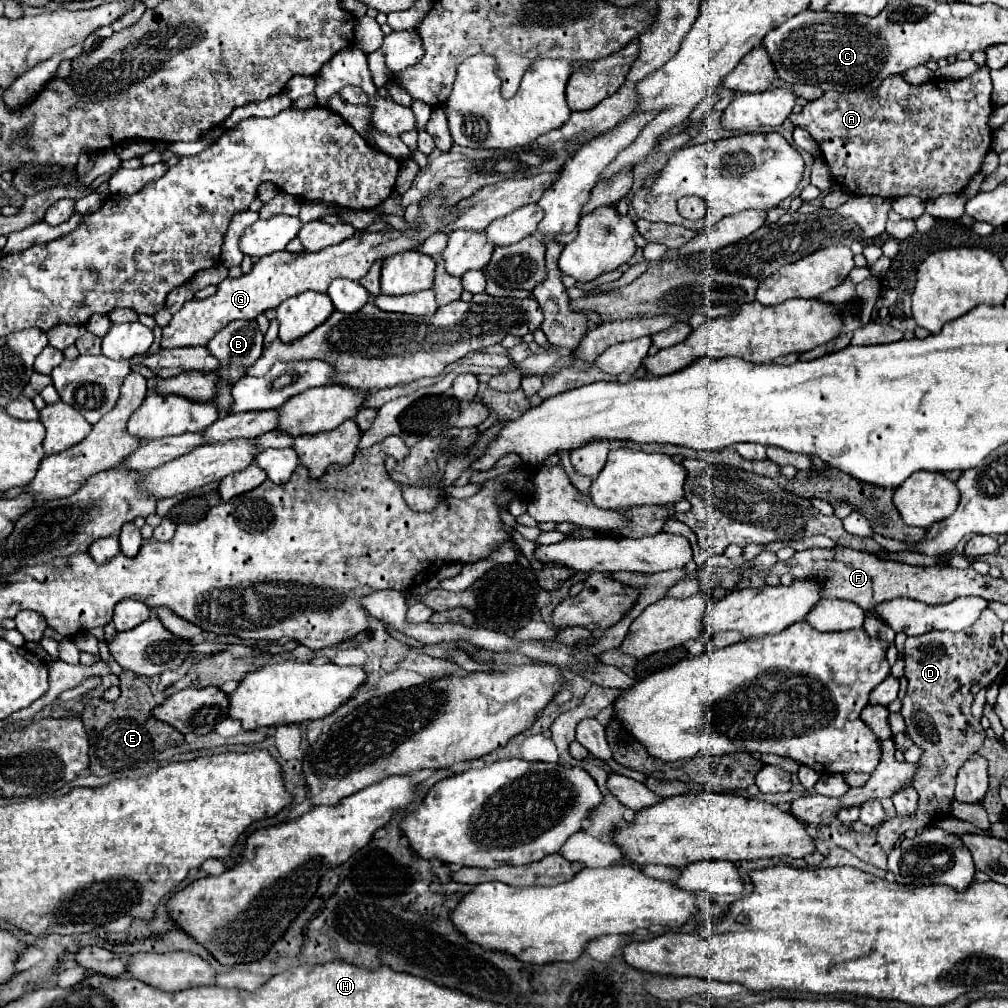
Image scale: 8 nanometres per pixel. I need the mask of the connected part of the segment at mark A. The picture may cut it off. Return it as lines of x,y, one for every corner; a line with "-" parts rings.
979,66
963,80
937,78
913,86
903,76
889,76
877,92
825,92
819,100
809,102
801,114
791,114
789,120
817,140
835,182
847,186
853,194
891,200
911,194
931,200
941,194
959,194
969,178
979,172
981,160
991,148
991,130
987,126
991,110
989,68

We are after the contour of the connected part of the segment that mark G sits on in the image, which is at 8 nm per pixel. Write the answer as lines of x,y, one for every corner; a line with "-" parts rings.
429,200
429,204
425,204
425,208
421,208
419,212
419,230
417,230
417,238
411,238
409,232
401,232
401,236
397,236
397,240
389,240
389,236
377,236
377,234
369,234
365,236
365,232
353,236
353,240
345,240
333,248
323,248
321,252
299,252
299,254
291,254
291,252
275,252
275,254
269,254
265,258
261,258
253,270
249,274
243,274
241,278
225,278
221,282
221,286
217,286
217,292
205,300
189,300
183,304
183,308
179,312
173,314
171,322
163,328
163,338
161,338
161,346
163,348
183,348
183,346
207,346
207,342
213,338
213,332
217,332
219,328
223,328
225,324
233,322
233,320
253,320
255,316
259,316
261,312
267,312
267,310
275,310
283,300
291,298
291,296
297,296
301,292
307,292
307,290
313,290
313,292
327,292
329,284
335,280
335,278
349,278
349,280
359,280
363,278
371,264
375,260
383,260
383,258
389,258
393,254
399,254
403,250
409,250
409,248
417,248
427,236
431,236
437,228
441,228
441,220
453,220
453,212
451,208
445,208
441,206
441,200

